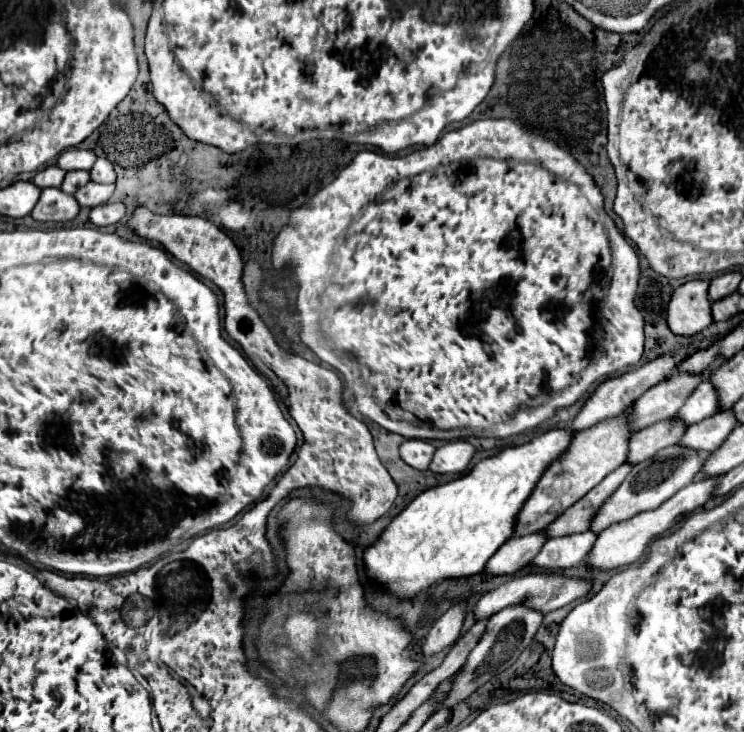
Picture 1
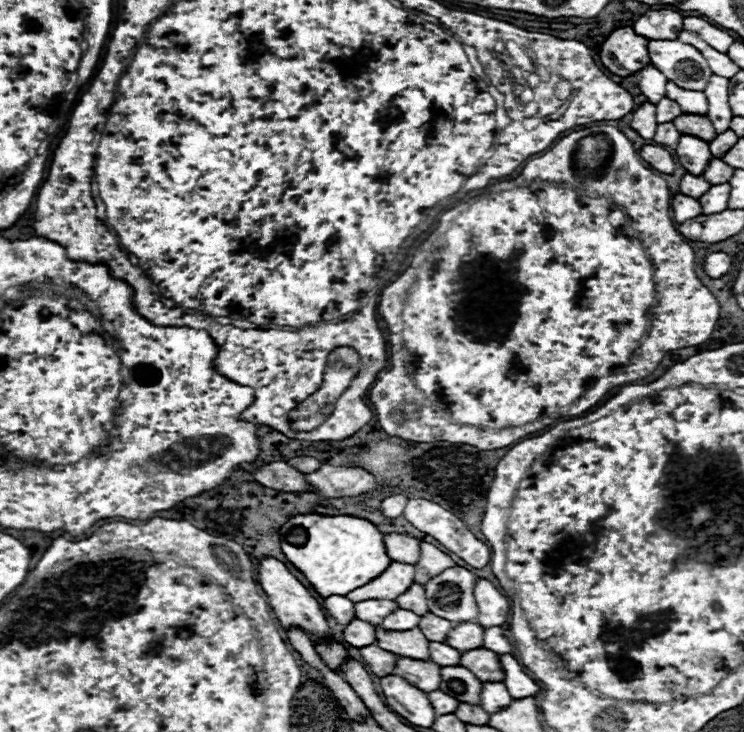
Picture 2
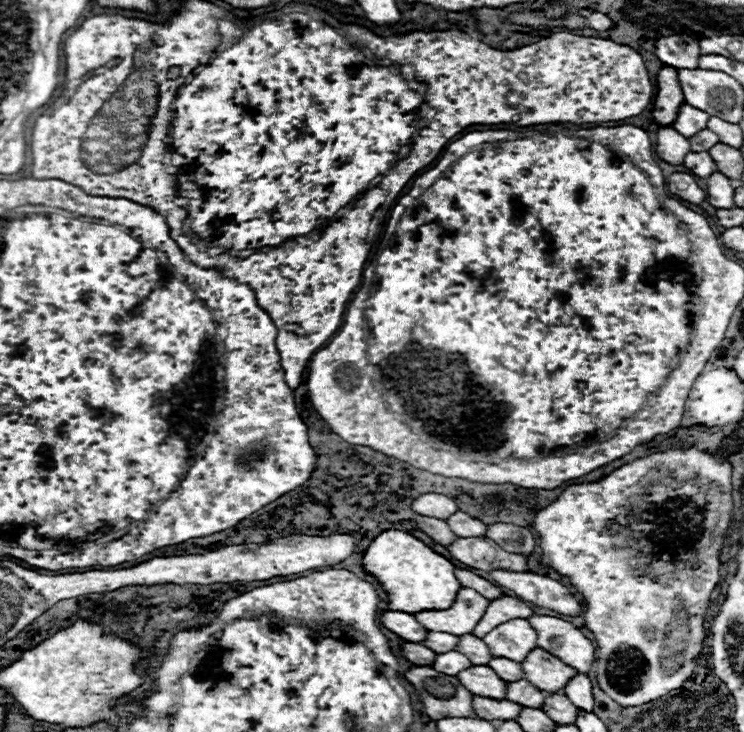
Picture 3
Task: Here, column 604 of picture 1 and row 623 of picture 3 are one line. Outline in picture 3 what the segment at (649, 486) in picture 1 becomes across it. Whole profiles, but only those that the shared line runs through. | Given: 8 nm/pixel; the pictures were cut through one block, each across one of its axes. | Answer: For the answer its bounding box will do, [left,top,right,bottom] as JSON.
[482,618,536,662]

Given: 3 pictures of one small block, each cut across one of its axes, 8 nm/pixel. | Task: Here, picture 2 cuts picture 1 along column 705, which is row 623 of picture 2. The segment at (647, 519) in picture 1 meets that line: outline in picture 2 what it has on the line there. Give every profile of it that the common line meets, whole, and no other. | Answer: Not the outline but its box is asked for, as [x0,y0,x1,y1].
[474,578,510,628]

